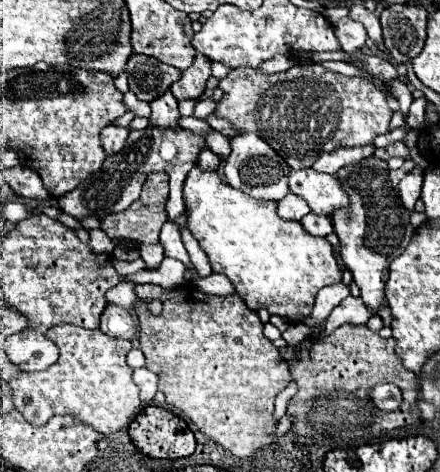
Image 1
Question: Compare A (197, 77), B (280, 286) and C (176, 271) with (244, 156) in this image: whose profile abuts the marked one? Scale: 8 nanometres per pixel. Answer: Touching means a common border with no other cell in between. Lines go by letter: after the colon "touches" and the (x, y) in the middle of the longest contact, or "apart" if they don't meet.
A: apart
B: touches (249, 194)
C: apart

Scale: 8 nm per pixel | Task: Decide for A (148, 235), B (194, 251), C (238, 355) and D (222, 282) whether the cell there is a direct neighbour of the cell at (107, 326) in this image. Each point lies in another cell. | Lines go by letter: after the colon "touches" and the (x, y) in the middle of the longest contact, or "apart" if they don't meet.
A: apart
B: apart
C: touches (135, 322)
D: apart

